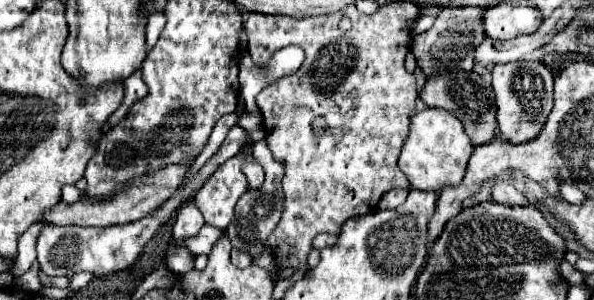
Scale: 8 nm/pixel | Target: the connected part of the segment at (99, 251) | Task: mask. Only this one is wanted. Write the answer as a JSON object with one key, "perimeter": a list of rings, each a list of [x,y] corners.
{"perimeter":[[[235,125],[229,131],[227,139],[223,141],[221,149],[187,181],[185,187],[177,189],[175,195],[163,203],[163,207],[159,207],[157,211],[153,211],[151,215],[147,215],[135,223],[113,225],[113,227],[75,227],[75,225],[73,227],[43,227],[43,231],[39,233],[39,239],[37,239],[37,261],[39,261],[41,271],[45,275],[69,275],[69,273],[79,273],[79,271],[91,271],[95,275],[109,275],[109,273],[127,269],[139,257],[145,243],[171,219],[173,211],[183,201],[193,199],[197,189],[213,175],[215,167],[219,167],[223,161],[227,161],[239,153],[239,147],[243,147],[243,141],[247,137],[249,137],[249,133]]]}

